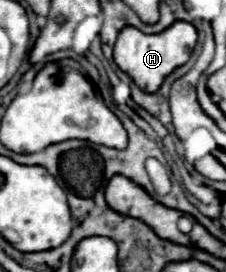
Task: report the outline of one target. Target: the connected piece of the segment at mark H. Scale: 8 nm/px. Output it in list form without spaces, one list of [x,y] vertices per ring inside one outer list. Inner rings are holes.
[[[182,20],[174,22],[164,32],[150,34],[150,36],[140,32],[134,26],[126,26],[118,34],[118,40],[114,44],[114,62],[118,64],[118,68],[122,72],[126,72],[136,82],[136,86],[142,92],[156,92],[172,70],[176,70],[178,66],[188,62],[194,46],[196,46],[196,38],[198,38],[196,28],[190,22],[182,22]]]

